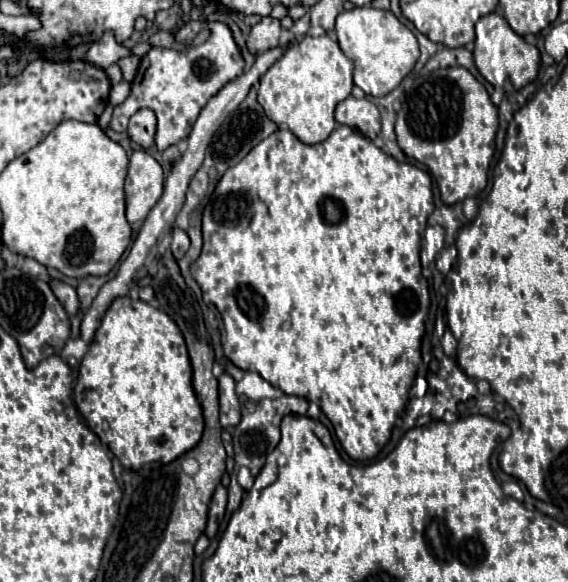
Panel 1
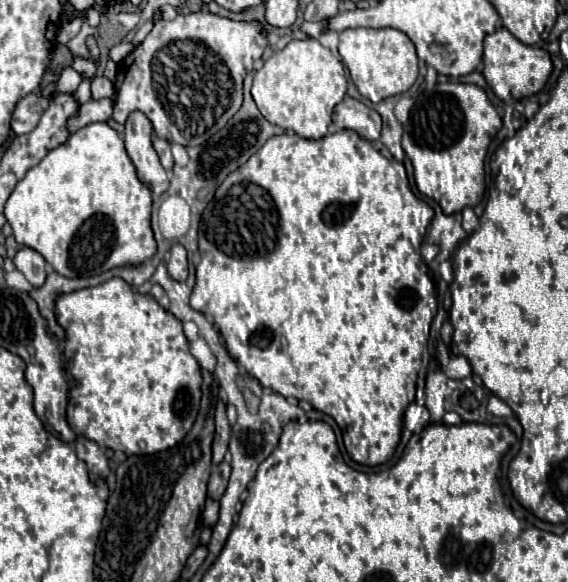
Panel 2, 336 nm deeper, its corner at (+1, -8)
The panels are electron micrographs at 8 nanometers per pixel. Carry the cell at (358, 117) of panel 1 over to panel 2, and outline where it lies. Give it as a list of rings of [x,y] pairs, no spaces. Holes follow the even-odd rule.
[[[346,96],[340,104],[336,104],[334,114],[332,114],[332,122],[338,128],[354,130],[364,140],[372,142],[372,140],[380,138],[380,128],[382,128],[380,114],[350,96]]]

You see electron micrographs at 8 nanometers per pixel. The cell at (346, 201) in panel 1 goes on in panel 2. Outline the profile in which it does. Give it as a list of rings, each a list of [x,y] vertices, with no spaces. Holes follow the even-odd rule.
[[[340,130],[336,134],[326,134],[320,140],[306,140],[298,134],[268,138],[266,144],[254,156],[250,156],[246,164],[228,174],[228,178],[216,190],[208,214],[202,214],[200,220],[200,262],[196,266],[196,286],[190,298],[190,306],[214,320],[226,340],[226,350],[230,352],[230,356],[262,386],[272,388],[286,398],[292,396],[296,400],[306,400],[316,410],[332,416],[342,430],[346,452],[358,464],[378,466],[392,458],[400,442],[404,410],[410,402],[414,402],[416,378],[421,368],[422,354],[428,344],[432,318],[438,306],[434,294],[422,296],[418,288],[418,282],[422,278],[420,246],[432,216],[432,208],[426,202],[418,200],[410,190],[406,170],[400,162],[384,158],[378,150],[372,148],[368,140],[360,138],[354,130]]]

